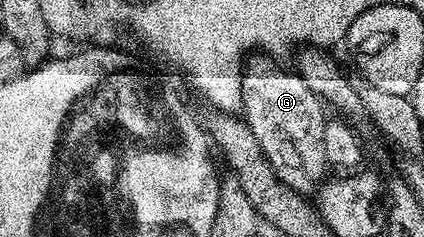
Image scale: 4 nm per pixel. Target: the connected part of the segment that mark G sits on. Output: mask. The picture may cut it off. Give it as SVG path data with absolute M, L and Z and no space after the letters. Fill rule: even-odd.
M271 57L255 58L258 58L255 62L248 60L243 63L242 77L238 82L238 92L243 101L254 96L254 120L249 121L254 140L258 140L270 168L274 168L282 184L294 188L297 194L311 195L325 181L324 170L329 169L326 148L322 145L325 103L306 88L299 74L275 66Z

